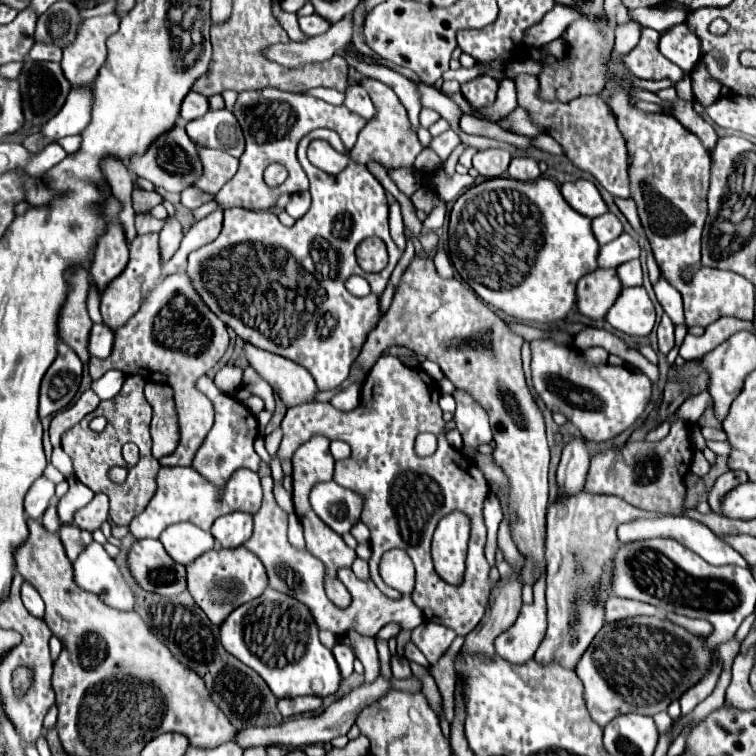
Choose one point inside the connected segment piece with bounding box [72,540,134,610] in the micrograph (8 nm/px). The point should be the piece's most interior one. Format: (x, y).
(94, 571)

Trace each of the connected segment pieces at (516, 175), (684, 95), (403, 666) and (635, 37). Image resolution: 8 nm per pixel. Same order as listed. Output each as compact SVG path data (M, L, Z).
M512 158L508 176L514 180L536 180L540 176L540 170L534 158Z
M686 74L682 80L678 80L678 82L674 84L674 88L676 88L676 92L678 92L678 96L680 96L682 100L694 100L692 88L690 88L690 74Z
M392 654L392 660L390 660L390 668L392 668L392 676L398 678L398 680L404 680L404 678L410 678L412 676L412 670L410 670L410 662L398 654Z
M628 20L626 24L618 24L616 26L616 54L624 56L628 54L640 40L640 32L642 32L642 24L638 24L636 20Z

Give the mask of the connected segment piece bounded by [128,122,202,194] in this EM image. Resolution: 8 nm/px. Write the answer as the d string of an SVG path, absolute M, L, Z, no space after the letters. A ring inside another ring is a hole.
M176 122L176 126L168 134L162 134L160 138L156 138L156 142L152 142L152 146L144 154L136 154L134 158L130 158L128 168L136 176L150 180L156 188L166 190L166 192L178 192L178 194L184 188L192 186L194 180L198 180L202 174L202 164L198 160L196 144L188 138L188 134L180 122Z

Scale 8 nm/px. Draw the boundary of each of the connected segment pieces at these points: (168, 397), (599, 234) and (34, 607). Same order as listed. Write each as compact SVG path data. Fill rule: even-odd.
M148 382L144 388L144 396L152 406L152 456L158 460L162 456L172 454L178 446L178 418L174 406L174 392L166 384Z
M606 212L592 220L592 234L600 244L608 244L622 234L622 224L614 214Z
M24 581L20 591L22 602L26 610L37 618L43 618L45 613L45 604L38 594L37 590L28 582Z

